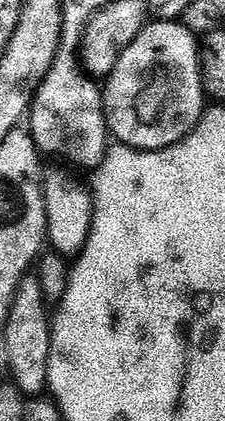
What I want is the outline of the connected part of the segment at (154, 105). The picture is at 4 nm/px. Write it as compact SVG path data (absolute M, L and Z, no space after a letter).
M178 21L149 22L107 76L104 114L117 144L136 151L161 151L180 143L200 124L206 110L206 92L200 73L199 42L184 25Z

